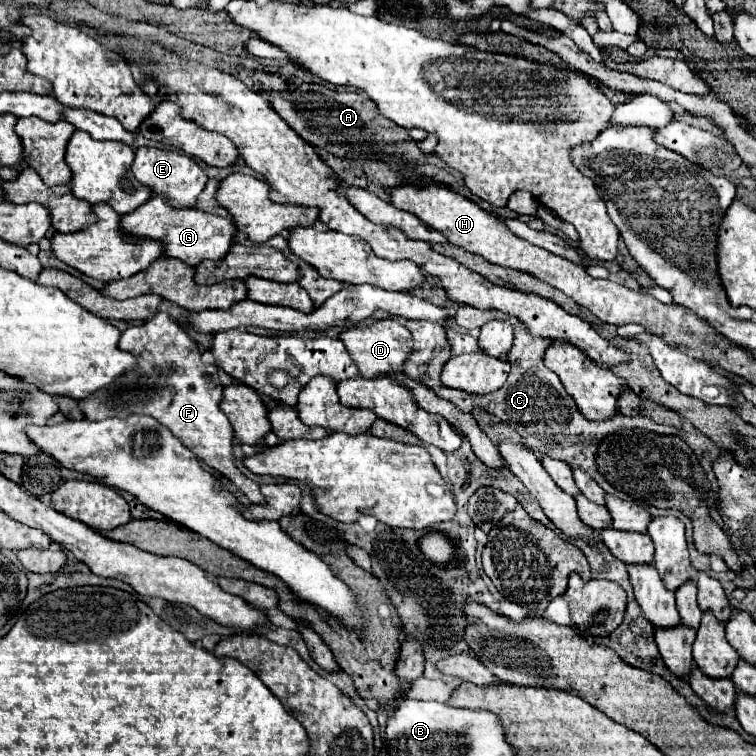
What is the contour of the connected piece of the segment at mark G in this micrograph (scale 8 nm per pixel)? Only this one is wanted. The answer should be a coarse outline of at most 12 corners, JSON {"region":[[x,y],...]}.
{"region":[[152,195],[122,229],[192,267],[228,253],[236,225]]}

